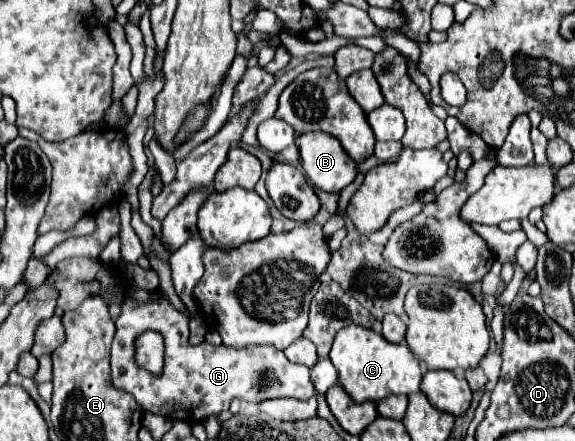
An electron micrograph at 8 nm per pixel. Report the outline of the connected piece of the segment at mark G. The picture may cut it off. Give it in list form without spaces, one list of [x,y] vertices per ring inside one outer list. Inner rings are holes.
[[[157,290],[151,292],[153,298],[149,302],[137,302],[133,298],[123,298],[121,300],[121,316],[117,320],[117,334],[113,340],[111,348],[111,384],[115,388],[127,390],[133,394],[137,404],[143,406],[143,410],[159,414],[163,418],[187,418],[201,422],[207,416],[215,416],[223,410],[229,410],[229,402],[233,398],[241,398],[245,402],[263,402],[267,398],[297,398],[297,400],[307,400],[315,394],[313,382],[309,378],[309,368],[301,364],[291,364],[283,352],[275,350],[273,346],[249,346],[249,348],[227,348],[227,346],[211,346],[211,344],[197,344],[191,346],[189,342],[189,332],[187,332],[187,316],[183,316],[171,302],[169,298]],[[155,330],[163,336],[165,340],[165,366],[161,374],[151,374],[149,370],[143,370],[135,362],[135,340],[139,334]]]

